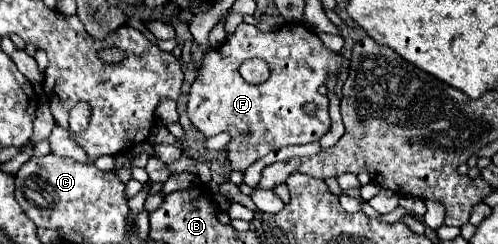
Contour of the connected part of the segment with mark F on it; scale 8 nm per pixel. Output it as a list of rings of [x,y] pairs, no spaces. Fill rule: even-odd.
[[[242,22],[230,38],[204,56],[202,70],[190,90],[188,116],[206,138],[220,132],[232,136],[224,154],[232,170],[242,172],[270,150],[318,142],[330,130],[328,98],[318,94],[318,86],[326,82],[328,72],[338,74],[340,62],[342,58],[328,50],[320,38],[302,24],[286,24],[280,30],[262,32],[254,24]],[[248,58],[268,62],[270,78],[266,82],[248,84],[240,78],[238,66]],[[308,102],[316,104],[316,114],[310,118],[308,112],[304,112],[304,104]]]

